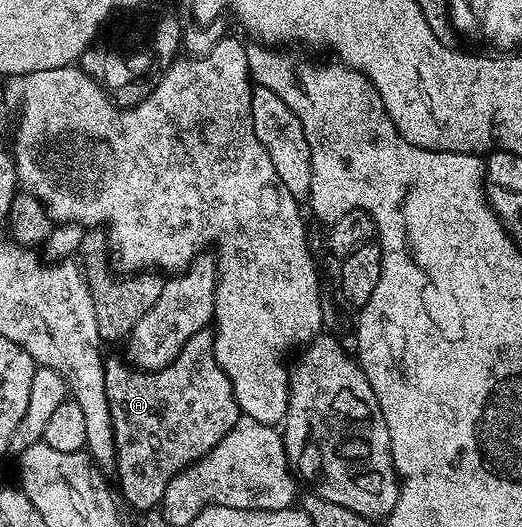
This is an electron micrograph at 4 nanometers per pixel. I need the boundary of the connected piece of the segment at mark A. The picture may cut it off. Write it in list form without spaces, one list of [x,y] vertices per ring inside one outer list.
[[[203,328],[179,351],[170,365],[152,371],[138,371],[128,360],[113,357],[105,361],[105,386],[107,403],[111,407],[111,423],[115,431],[115,451],[117,452],[117,485],[119,497],[133,509],[153,509],[160,506],[167,491],[167,483],[188,465],[194,465],[199,458],[207,455],[231,427],[235,427],[239,416],[237,400],[233,394],[231,379],[219,367],[213,354],[213,333]]]

